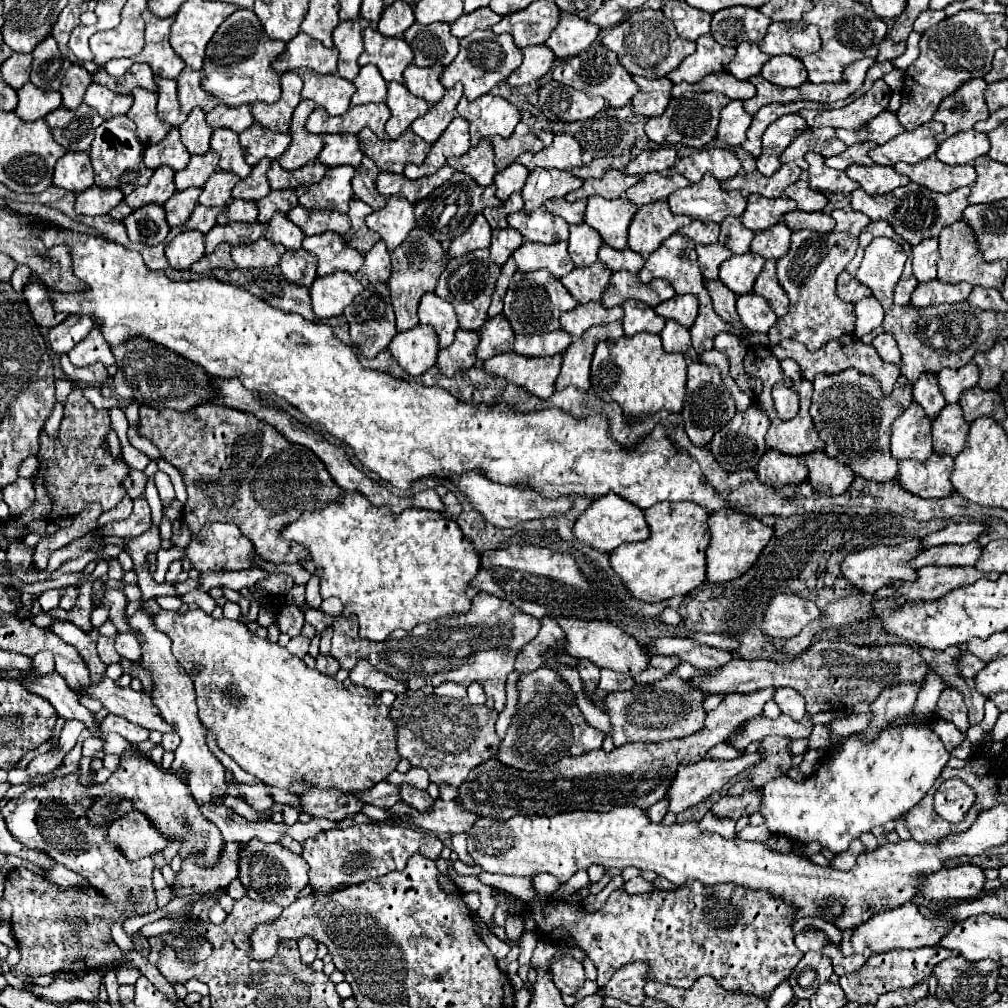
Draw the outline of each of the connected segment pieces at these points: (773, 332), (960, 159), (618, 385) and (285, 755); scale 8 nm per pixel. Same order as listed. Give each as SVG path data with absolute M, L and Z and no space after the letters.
M810 229L792 233L790 251L776 261L778 279L790 297L790 307L788 313L780 317L768 331L770 347L774 347L784 337L790 337L800 341L808 351L816 351L824 343L842 335L850 335L854 331L854 305L842 301L836 295L836 277L856 255L856 247L858 239L854 239L852 235L816 233Z
M970 129L946 139L938 147L936 157L946 165L964 165L964 163L974 165L974 159L986 155L988 151L990 151L988 135Z
M654 333L610 339L598 343L594 351L590 383L594 395L606 403L618 403L628 421L646 419L662 409L680 413L686 389L686 361L678 353L666 353L660 335Z
M200 607L190 609L186 615L160 609L152 619L160 631L168 631L172 653L180 665L186 671L198 669L192 681L202 725L216 735L216 743L226 755L264 783L284 787L294 795L306 791L306 787L296 785L300 779L320 789L338 787L344 791L364 791L386 779L400 763L402 757L396 751L394 723L390 723L388 715L390 709L382 705L378 693L354 687L348 679L340 683L318 669L308 669L302 659L290 655L280 643L256 637L244 621L214 619Z

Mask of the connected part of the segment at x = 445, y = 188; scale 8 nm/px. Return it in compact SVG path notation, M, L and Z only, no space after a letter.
M454 173L450 181L446 181L442 187L432 191L426 199L416 203L416 209L414 209L416 223L424 231L428 231L436 241L446 245L454 237L462 235L472 225L474 217L482 213L486 207L500 207L502 201L496 199L494 191L496 191L494 185L478 187L478 183L474 183L474 179L470 179L466 173Z

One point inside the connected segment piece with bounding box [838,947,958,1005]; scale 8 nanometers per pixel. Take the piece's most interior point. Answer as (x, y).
(886, 972)

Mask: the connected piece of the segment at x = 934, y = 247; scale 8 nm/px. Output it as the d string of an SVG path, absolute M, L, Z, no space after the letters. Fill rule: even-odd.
M932 237L932 239L926 239L926 241L918 243L918 245L914 245L912 255L914 255L914 261L912 261L914 277L920 283L936 279L936 267L938 267L938 259L940 259L938 239Z

